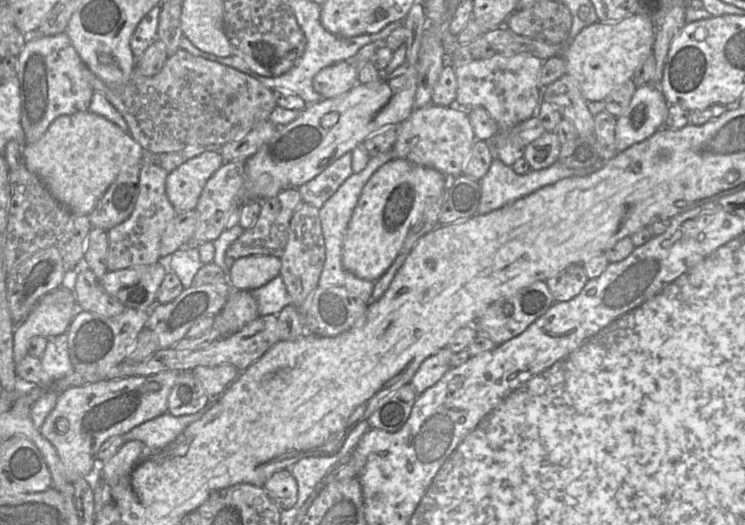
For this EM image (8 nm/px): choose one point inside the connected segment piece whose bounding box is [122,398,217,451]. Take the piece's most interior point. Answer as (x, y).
(157, 433)

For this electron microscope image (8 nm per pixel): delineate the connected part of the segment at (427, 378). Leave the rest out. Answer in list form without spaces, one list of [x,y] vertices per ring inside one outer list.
[[[442,348],[421,363],[410,381],[418,395],[434,386],[449,371],[452,355],[450,349]]]

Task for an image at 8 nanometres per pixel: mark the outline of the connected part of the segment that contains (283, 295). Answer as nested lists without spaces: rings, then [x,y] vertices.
[[[280,274],[249,292],[257,303],[259,315],[277,315],[282,308],[291,304],[291,298]]]

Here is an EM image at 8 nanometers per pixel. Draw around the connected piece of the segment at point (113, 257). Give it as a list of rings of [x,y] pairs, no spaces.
[[[143,161],[139,177],[139,195],[130,217],[108,231],[108,271],[158,263],[161,237],[177,212],[166,194],[168,172],[158,163]]]

